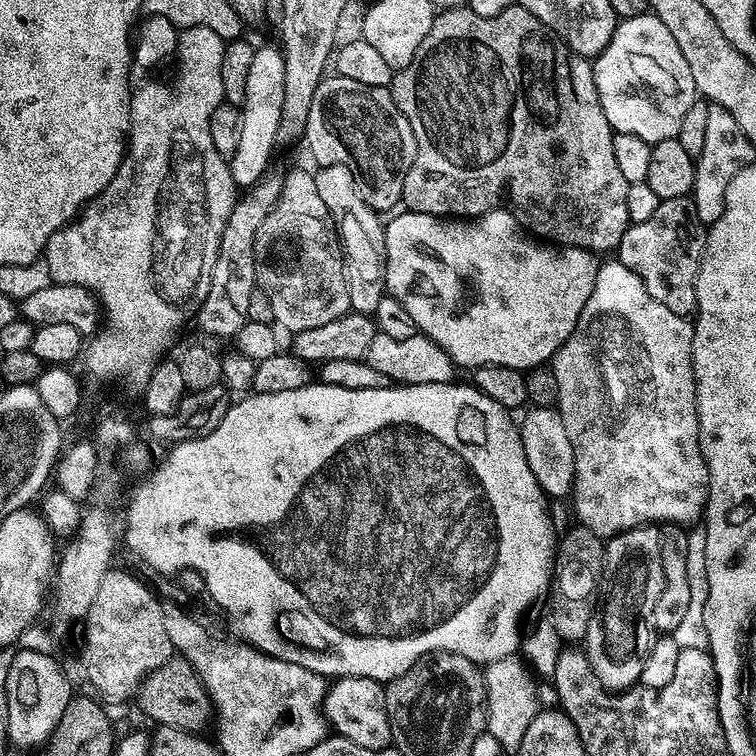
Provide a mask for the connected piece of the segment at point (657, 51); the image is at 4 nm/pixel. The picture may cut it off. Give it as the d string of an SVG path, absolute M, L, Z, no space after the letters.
M641 14L621 19L608 44L591 61L594 82L598 86L598 98L602 102L602 114L610 122L613 133L634 134L653 145L663 140L674 140L682 127L682 114L698 99L694 74L690 74L690 62L682 58L674 34L655 14Z

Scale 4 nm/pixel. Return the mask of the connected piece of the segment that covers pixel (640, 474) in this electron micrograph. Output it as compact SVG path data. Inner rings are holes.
M612 258L609 264L600 264L598 274L594 278L594 290L590 290L590 298L586 298L586 306L582 306L578 326L574 326L570 338L566 338L564 345L550 361L554 378L558 378L558 409L574 450L574 499L576 498L576 516L580 519L577 521L583 527L594 530L594 534L602 538L619 536L620 533L635 529L640 526L636 524L644 524L647 520L688 526L691 525L691 520L701 519L708 503L708 467L700 449L696 379L692 369L692 329L693 325L685 317L674 314L674 310L666 310L666 306L662 306L658 298L650 298L650 290L642 286L642 278L638 278L638 274L621 264L619 259Z

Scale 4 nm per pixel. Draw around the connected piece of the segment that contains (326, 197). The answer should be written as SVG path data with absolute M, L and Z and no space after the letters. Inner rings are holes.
M335 164L329 168L320 168L315 173L315 177L318 194L321 196L322 202L326 202L326 210L330 210L333 221L338 225L340 247L344 249L348 307L354 312L374 314L378 310L378 302L382 302L382 298L386 294L384 287L386 278L385 225L375 210L366 202L362 202L362 194L353 169L347 168L344 164Z

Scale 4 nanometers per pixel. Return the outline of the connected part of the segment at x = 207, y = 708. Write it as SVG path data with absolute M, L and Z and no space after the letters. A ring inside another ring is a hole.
M176 654L145 681L138 694L140 708L156 724L166 728L186 730L193 734L203 733L204 727L214 720L214 703L204 679L195 666L183 656Z

